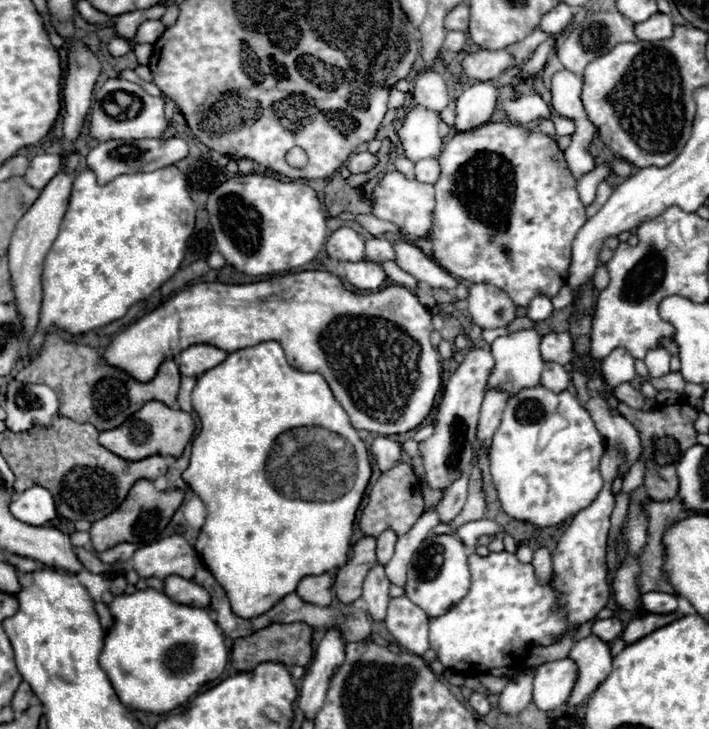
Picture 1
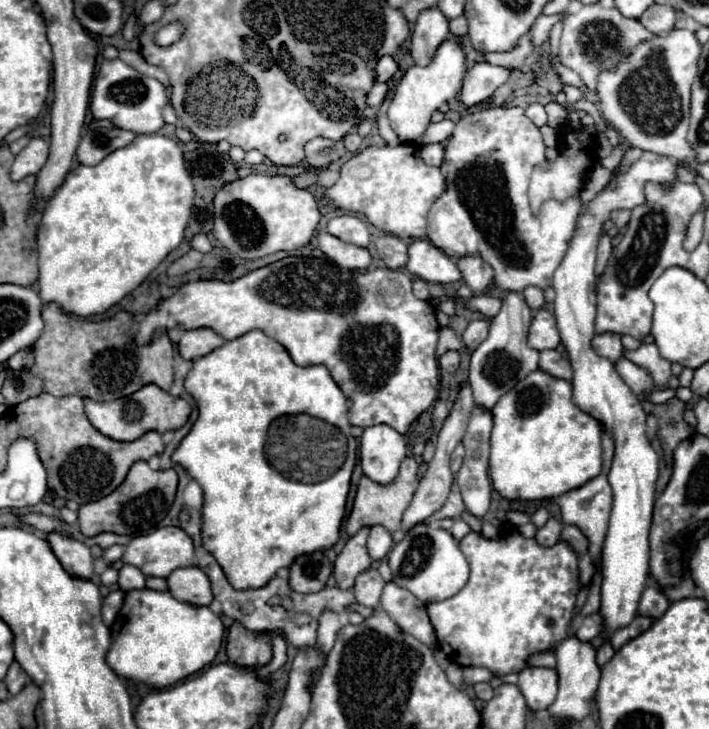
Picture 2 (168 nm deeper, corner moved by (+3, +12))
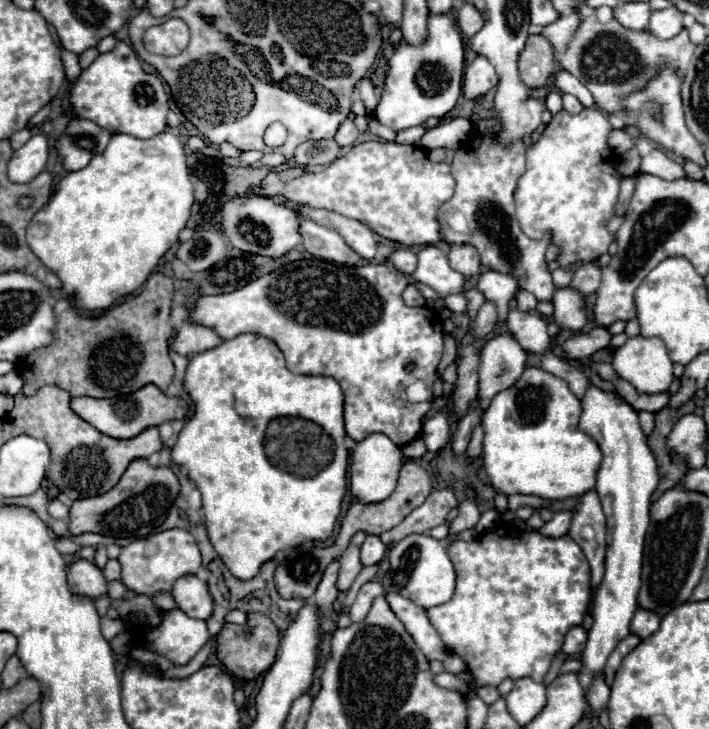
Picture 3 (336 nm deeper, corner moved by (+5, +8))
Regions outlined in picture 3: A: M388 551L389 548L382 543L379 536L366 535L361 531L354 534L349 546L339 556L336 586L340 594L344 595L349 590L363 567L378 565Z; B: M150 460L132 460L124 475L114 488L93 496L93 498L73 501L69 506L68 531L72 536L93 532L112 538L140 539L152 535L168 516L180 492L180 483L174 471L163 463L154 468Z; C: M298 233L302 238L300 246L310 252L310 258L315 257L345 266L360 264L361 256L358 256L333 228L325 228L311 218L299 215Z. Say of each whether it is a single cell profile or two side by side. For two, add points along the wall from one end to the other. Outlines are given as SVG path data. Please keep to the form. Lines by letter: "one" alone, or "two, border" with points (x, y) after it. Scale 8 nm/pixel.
A: two, border (367, 535), (359, 548), (359, 559), (363, 566)
B: one
C: one

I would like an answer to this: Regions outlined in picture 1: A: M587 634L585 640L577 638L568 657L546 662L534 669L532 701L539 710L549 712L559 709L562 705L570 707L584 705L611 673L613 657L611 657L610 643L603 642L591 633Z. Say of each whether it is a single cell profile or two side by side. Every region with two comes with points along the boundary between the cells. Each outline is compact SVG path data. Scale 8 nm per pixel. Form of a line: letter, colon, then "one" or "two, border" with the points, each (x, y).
A: two, border (568, 656), (576, 666), (576, 679), (565, 701), (566, 704)

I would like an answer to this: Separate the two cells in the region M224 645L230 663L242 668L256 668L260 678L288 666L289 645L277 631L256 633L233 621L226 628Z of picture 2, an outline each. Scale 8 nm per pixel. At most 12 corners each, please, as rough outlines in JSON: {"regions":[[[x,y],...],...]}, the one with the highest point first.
{"regions":[[[230,622],[224,642],[230,663],[257,668],[273,658],[277,631]],[[278,633],[271,638],[273,658],[256,668],[260,678],[288,666],[289,645]]]}

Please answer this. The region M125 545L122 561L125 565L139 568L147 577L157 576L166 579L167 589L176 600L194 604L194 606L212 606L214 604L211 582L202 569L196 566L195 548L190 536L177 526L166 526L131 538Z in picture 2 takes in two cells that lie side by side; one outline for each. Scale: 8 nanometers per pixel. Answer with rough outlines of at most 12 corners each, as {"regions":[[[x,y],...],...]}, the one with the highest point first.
{"regions":[[[166,526],[131,538],[122,561],[147,577],[195,567],[190,536]],[[197,566],[176,568],[165,579],[176,600],[214,604],[210,579]]]}

